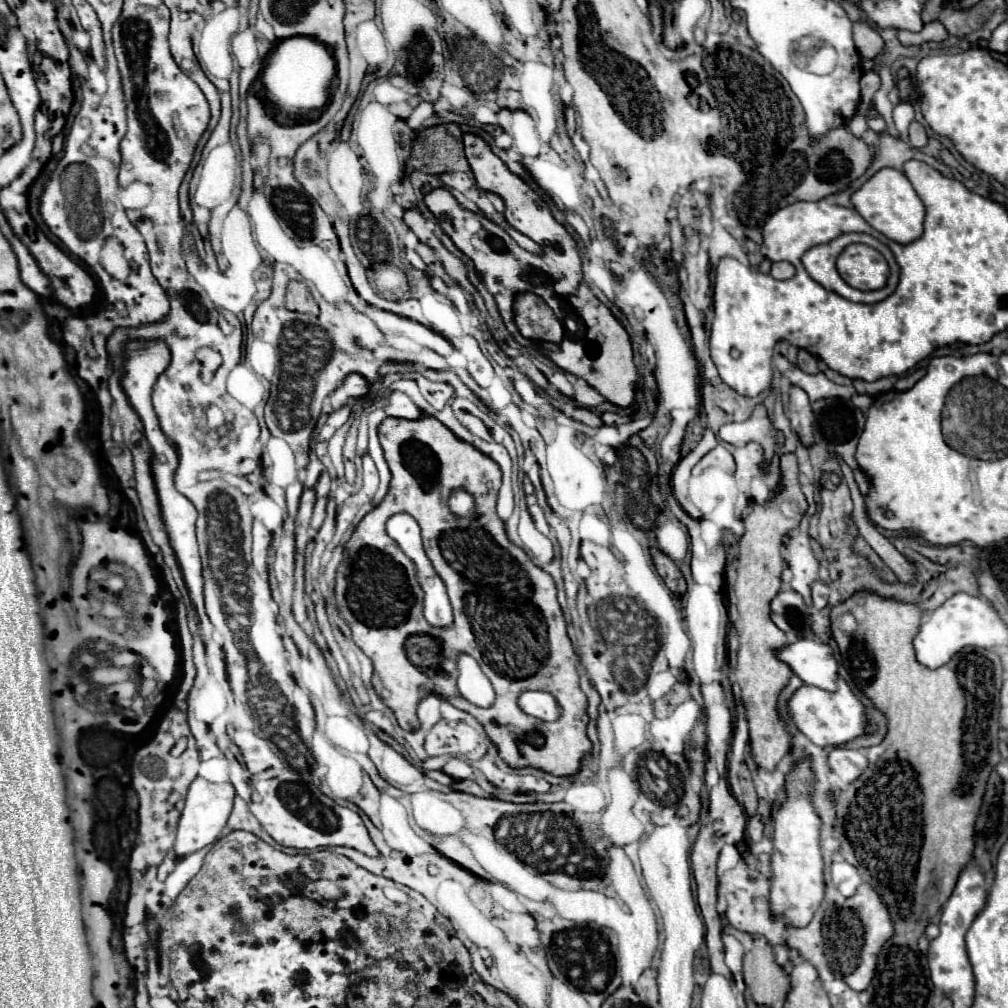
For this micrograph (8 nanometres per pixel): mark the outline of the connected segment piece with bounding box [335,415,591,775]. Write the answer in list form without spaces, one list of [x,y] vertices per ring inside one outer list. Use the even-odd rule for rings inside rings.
[[[423,415],[423,419],[395,419],[395,417],[387,417],[381,425],[379,425],[379,441],[381,441],[381,447],[383,447],[383,453],[385,453],[385,459],[387,459],[387,465],[391,469],[391,485],[389,485],[389,493],[385,495],[385,499],[373,509],[369,511],[363,521],[357,525],[355,533],[351,535],[351,539],[347,541],[345,545],[345,559],[341,561],[339,569],[337,569],[337,581],[335,581],[335,599],[337,599],[337,607],[339,607],[339,617],[351,627],[353,631],[353,641],[363,649],[363,653],[367,657],[371,657],[373,665],[375,665],[375,673],[373,673],[373,687],[375,687],[375,693],[381,697],[381,701],[395,713],[399,725],[407,731],[413,731],[417,729],[417,715],[415,715],[415,709],[417,709],[417,703],[421,697],[429,695],[429,693],[435,693],[443,699],[447,699],[451,705],[455,705],[457,709],[461,711],[467,711],[469,715],[473,715],[481,725],[483,729],[487,731],[489,739],[497,745],[499,749],[499,755],[501,759],[509,765],[509,767],[539,767],[547,773],[553,773],[553,775],[575,775],[579,771],[579,763],[581,759],[591,751],[591,741],[585,733],[587,729],[587,723],[589,723],[589,715],[587,715],[587,697],[585,693],[579,689],[579,673],[575,669],[577,665],[577,655],[571,647],[571,641],[567,637],[567,625],[565,625],[565,617],[561,613],[561,607],[557,603],[557,589],[555,589],[555,583],[551,579],[551,575],[547,571],[543,571],[541,567],[535,567],[535,563],[531,563],[529,555],[517,547],[515,543],[509,541],[507,537],[507,531],[505,531],[505,522],[503,519],[499,519],[497,511],[495,511],[495,505],[497,505],[497,495],[499,495],[499,487],[501,487],[501,469],[499,465],[483,455],[481,451],[475,451],[475,447],[471,447],[471,443],[467,441],[461,441],[449,427],[443,427],[443,423],[439,423],[435,417],[429,417],[429,415]],[[457,487],[463,487],[467,491],[471,491],[475,497],[479,497],[479,519],[457,519],[449,507],[447,507],[447,499],[449,495],[457,489]],[[399,511],[405,511],[409,515],[413,515],[421,527],[421,533],[423,533],[423,547],[425,547],[425,553],[427,557],[433,561],[435,565],[435,571],[439,573],[439,577],[443,579],[443,583],[447,585],[447,595],[451,595],[451,605],[453,605],[453,615],[455,615],[455,625],[453,629],[431,629],[431,625],[423,619],[423,613],[419,609],[419,605],[413,605],[413,601],[393,601],[395,595],[393,595],[393,587],[391,587],[391,537],[385,533],[385,523],[391,515],[399,513]],[[411,637],[421,637],[423,643],[411,643]],[[459,651],[469,651],[477,661],[479,665],[483,667],[483,673],[489,677],[493,689],[495,689],[495,703],[487,709],[481,709],[481,707],[475,707],[471,703],[467,703],[467,699],[459,697],[459,691],[457,691],[457,681],[455,681],[455,655]],[[525,689],[539,689],[539,691],[547,691],[551,693],[559,703],[561,703],[561,717],[553,723],[545,723],[541,719],[535,719],[535,717],[529,717],[525,715],[519,707],[517,707],[517,697],[519,693],[523,693]]]

